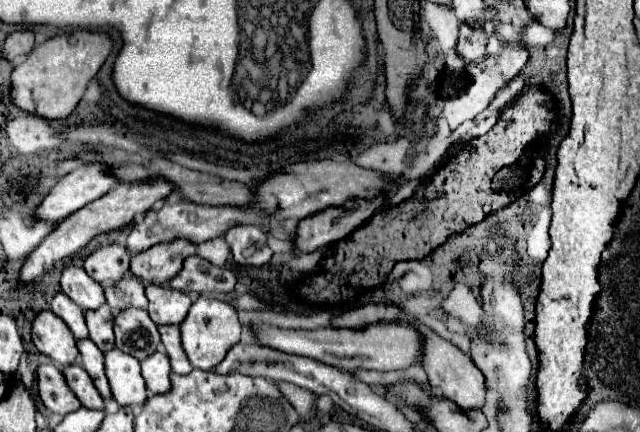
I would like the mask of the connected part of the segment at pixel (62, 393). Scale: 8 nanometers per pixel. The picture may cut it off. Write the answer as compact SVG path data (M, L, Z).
M39 365L39 395L45 407L57 415L73 413L81 407L77 395L69 389L63 371L57 365Z

